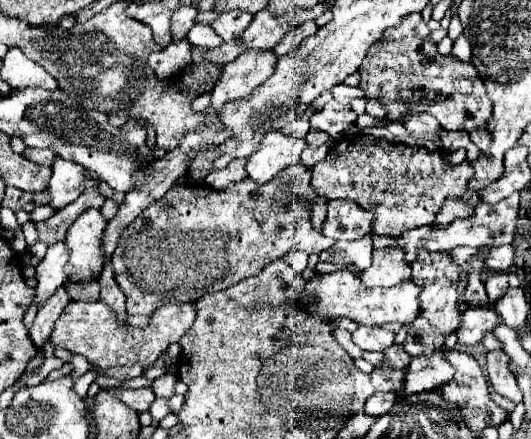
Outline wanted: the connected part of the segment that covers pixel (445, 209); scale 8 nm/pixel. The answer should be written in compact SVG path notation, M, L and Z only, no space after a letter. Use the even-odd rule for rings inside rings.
M446 199L442 203L440 215L434 219L432 227L434 229L446 229L454 219L468 219L474 215L478 203L468 203L464 199Z

